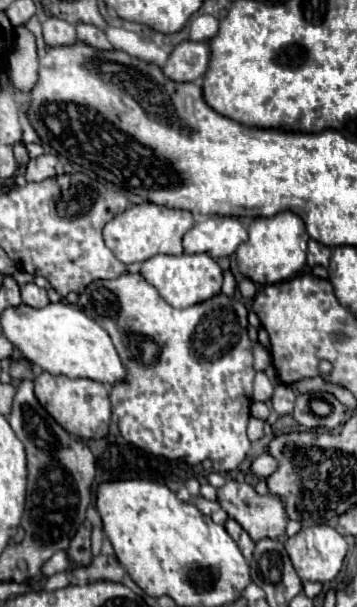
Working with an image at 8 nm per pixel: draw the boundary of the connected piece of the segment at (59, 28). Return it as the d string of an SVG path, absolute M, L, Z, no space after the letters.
M46 17L44 23L42 23L42 29L44 29L44 41L46 41L48 47L54 47L54 45L72 45L72 43L78 41L74 25L64 21L64 19Z

